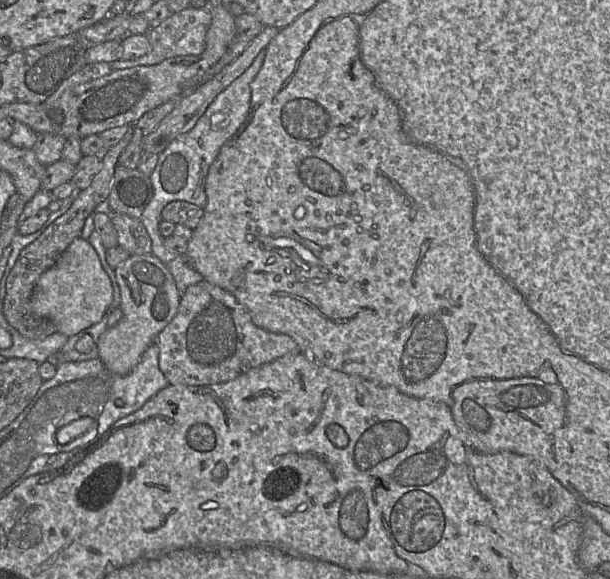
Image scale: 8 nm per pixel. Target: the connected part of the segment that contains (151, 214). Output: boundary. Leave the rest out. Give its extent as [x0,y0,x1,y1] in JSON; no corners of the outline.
[140,49,265,264]

